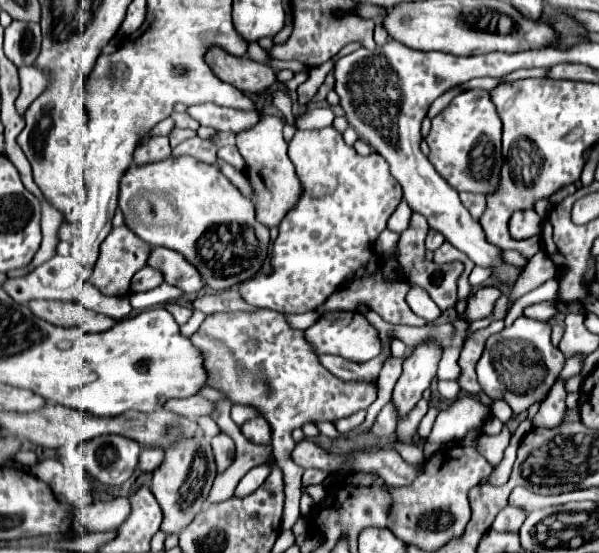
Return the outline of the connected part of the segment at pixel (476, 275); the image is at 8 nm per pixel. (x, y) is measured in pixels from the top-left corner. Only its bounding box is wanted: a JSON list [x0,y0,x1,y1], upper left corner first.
[470,266,492,287]

